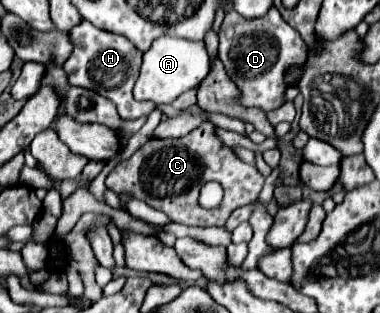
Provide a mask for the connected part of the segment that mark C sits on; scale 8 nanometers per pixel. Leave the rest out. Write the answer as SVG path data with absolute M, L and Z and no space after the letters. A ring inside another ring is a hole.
M205 122L197 130L189 132L181 138L165 138L157 140L151 138L145 146L141 146L127 162L117 164L105 180L105 186L115 194L131 194L137 200L143 200L155 210L165 212L173 222L185 226L223 226L229 214L245 204L257 200L263 188L263 176L257 172L255 166L243 164L231 148L223 146L215 136L215 126ZM201 164L211 164L211 180L223 186L223 200L217 208L205 210L199 206L199 190L205 184L201 176Z

